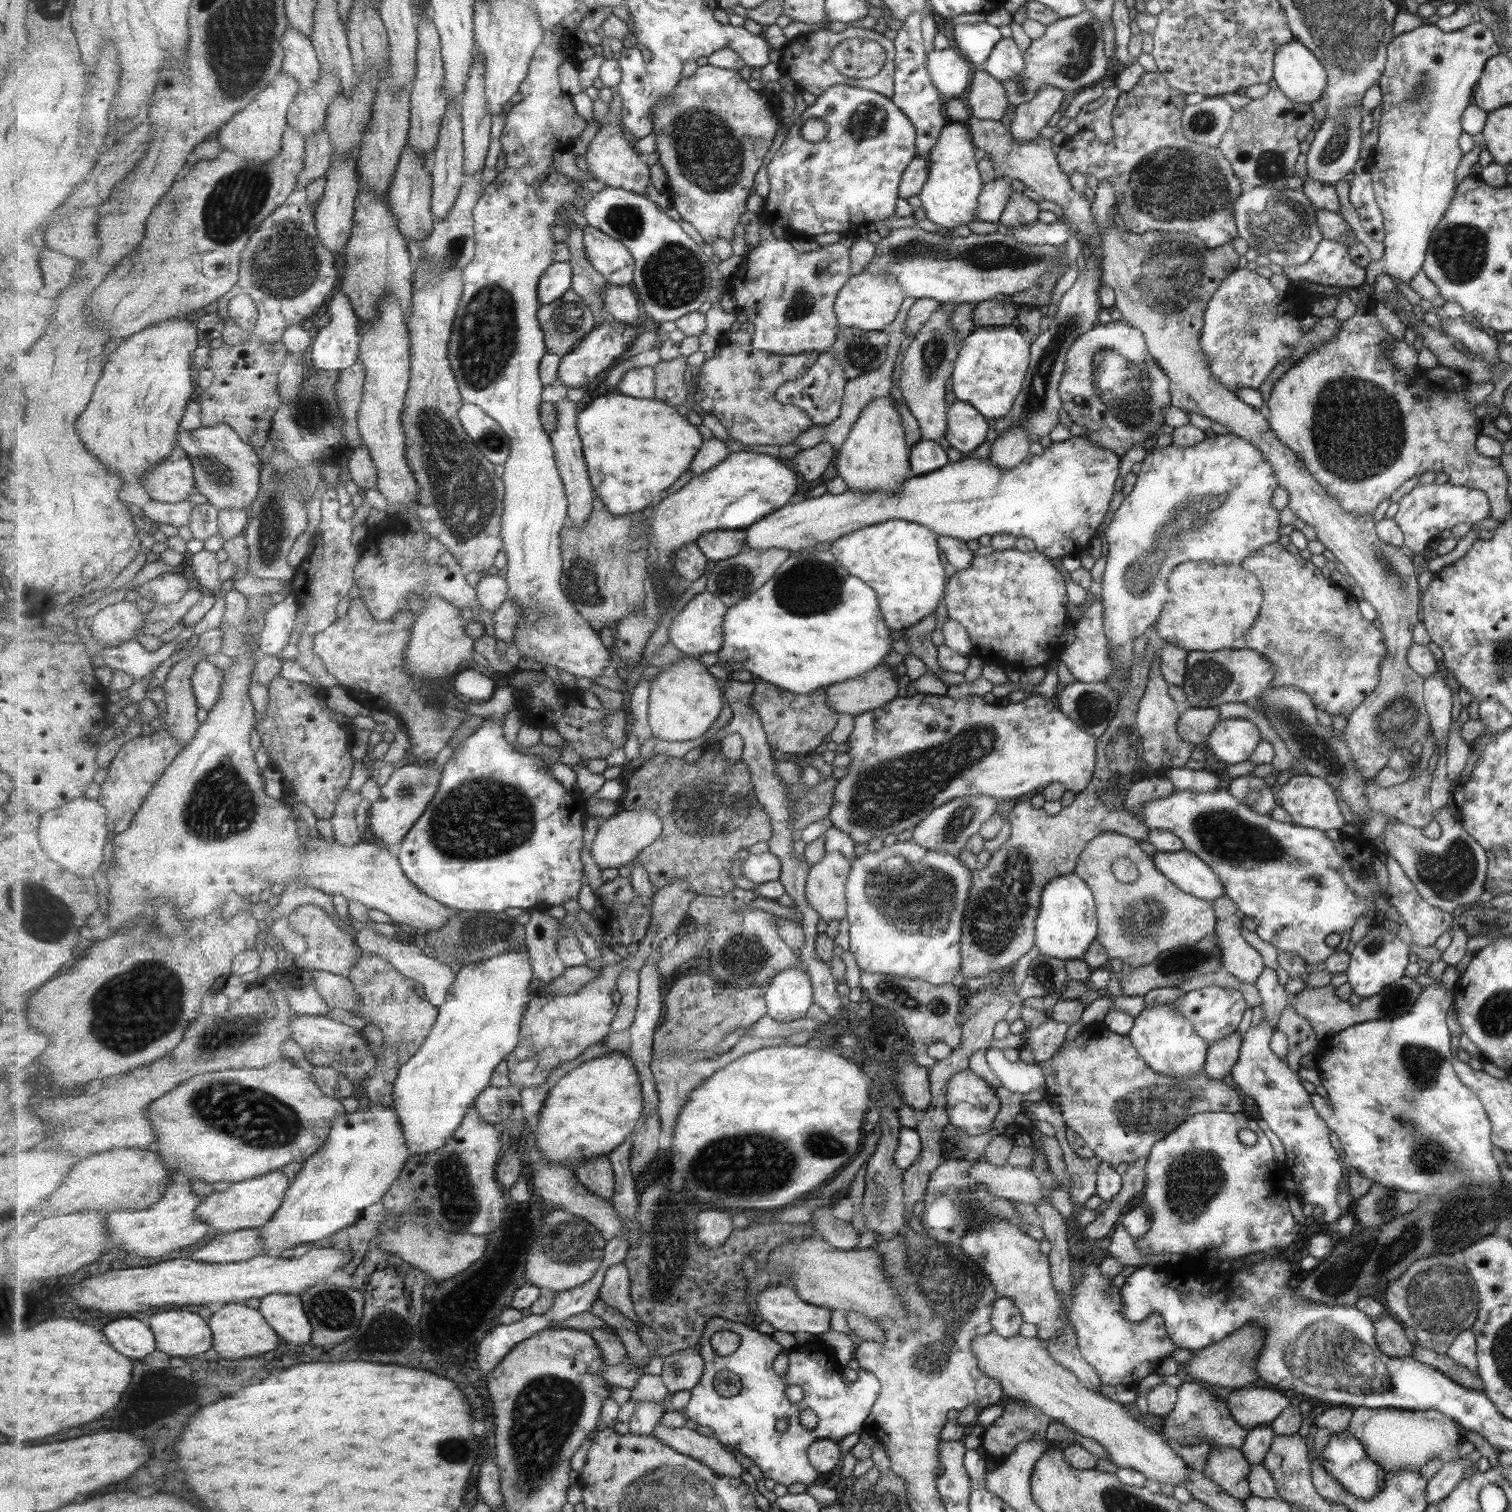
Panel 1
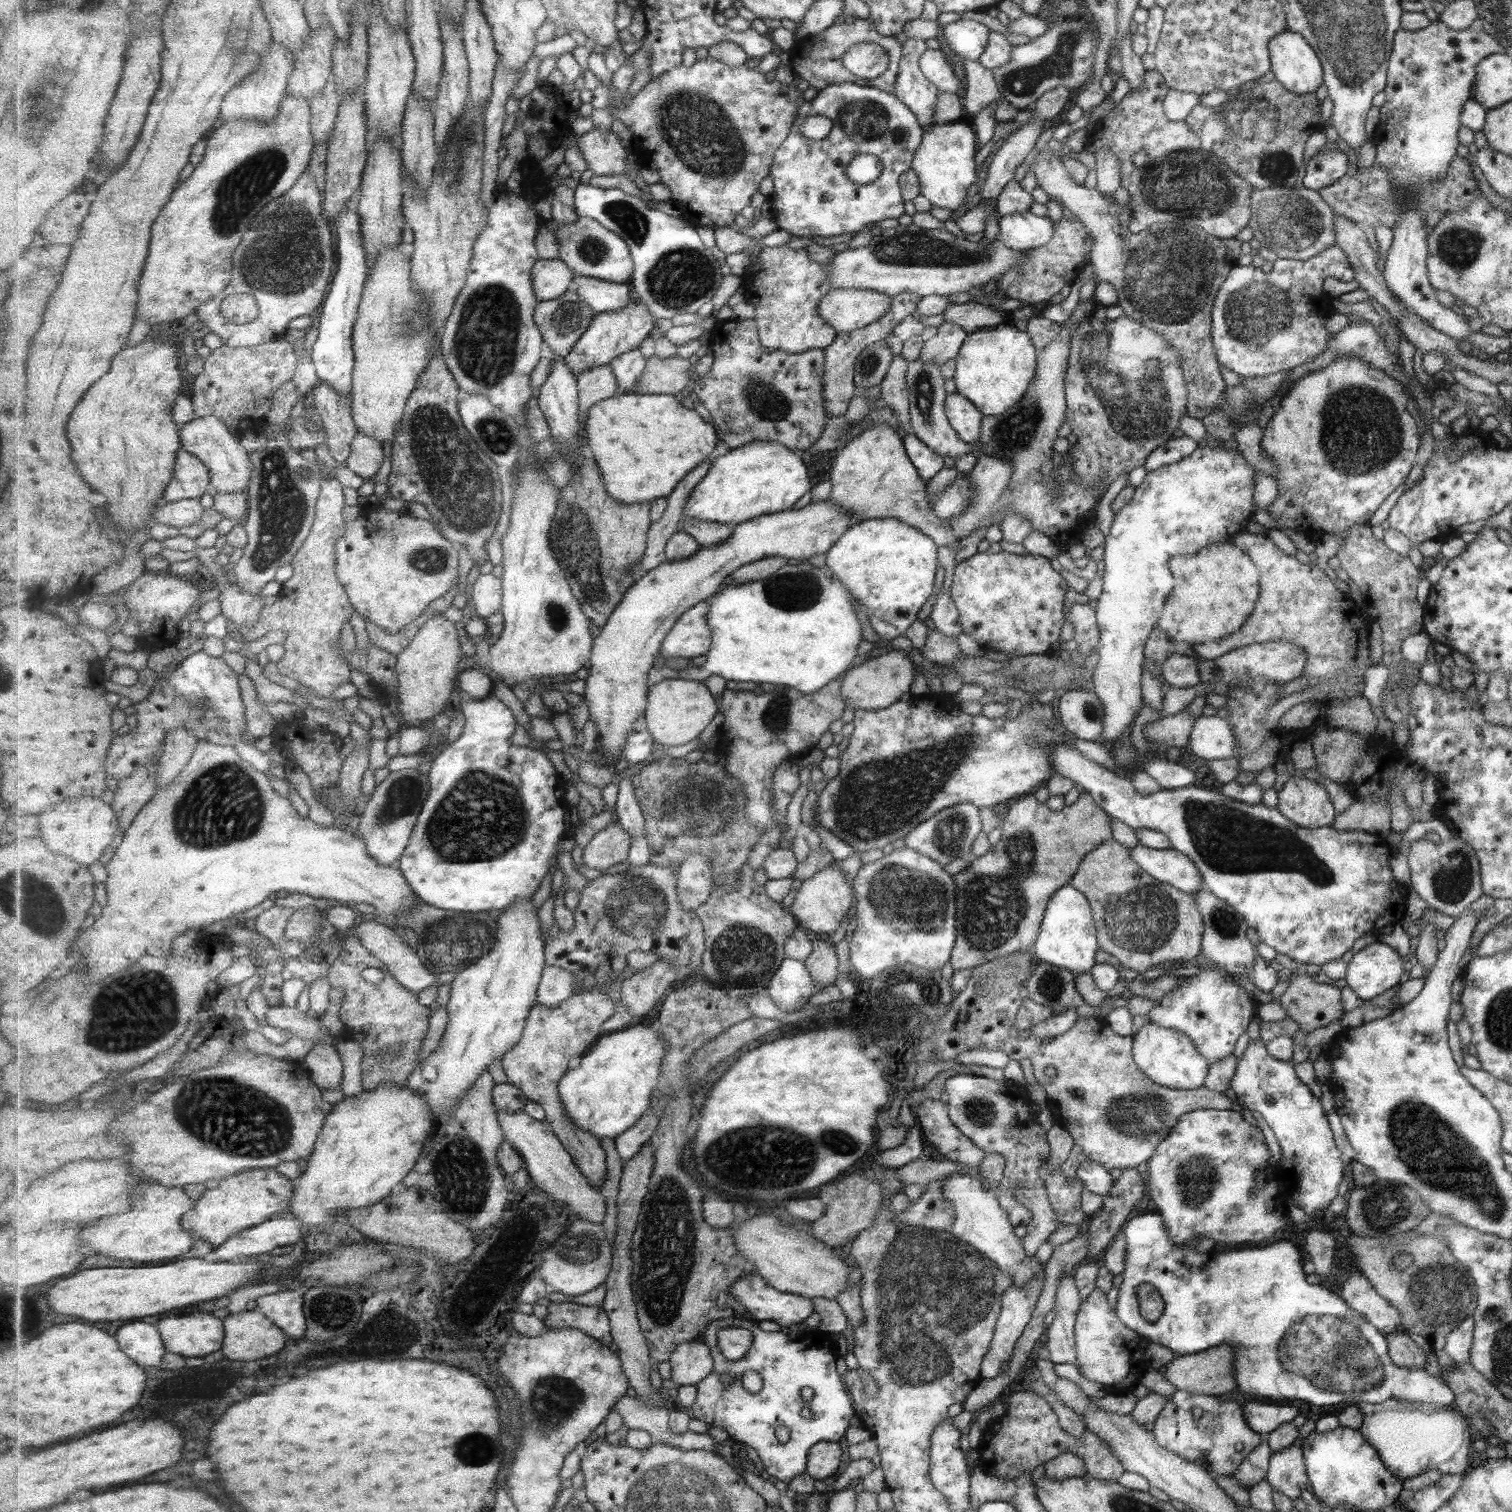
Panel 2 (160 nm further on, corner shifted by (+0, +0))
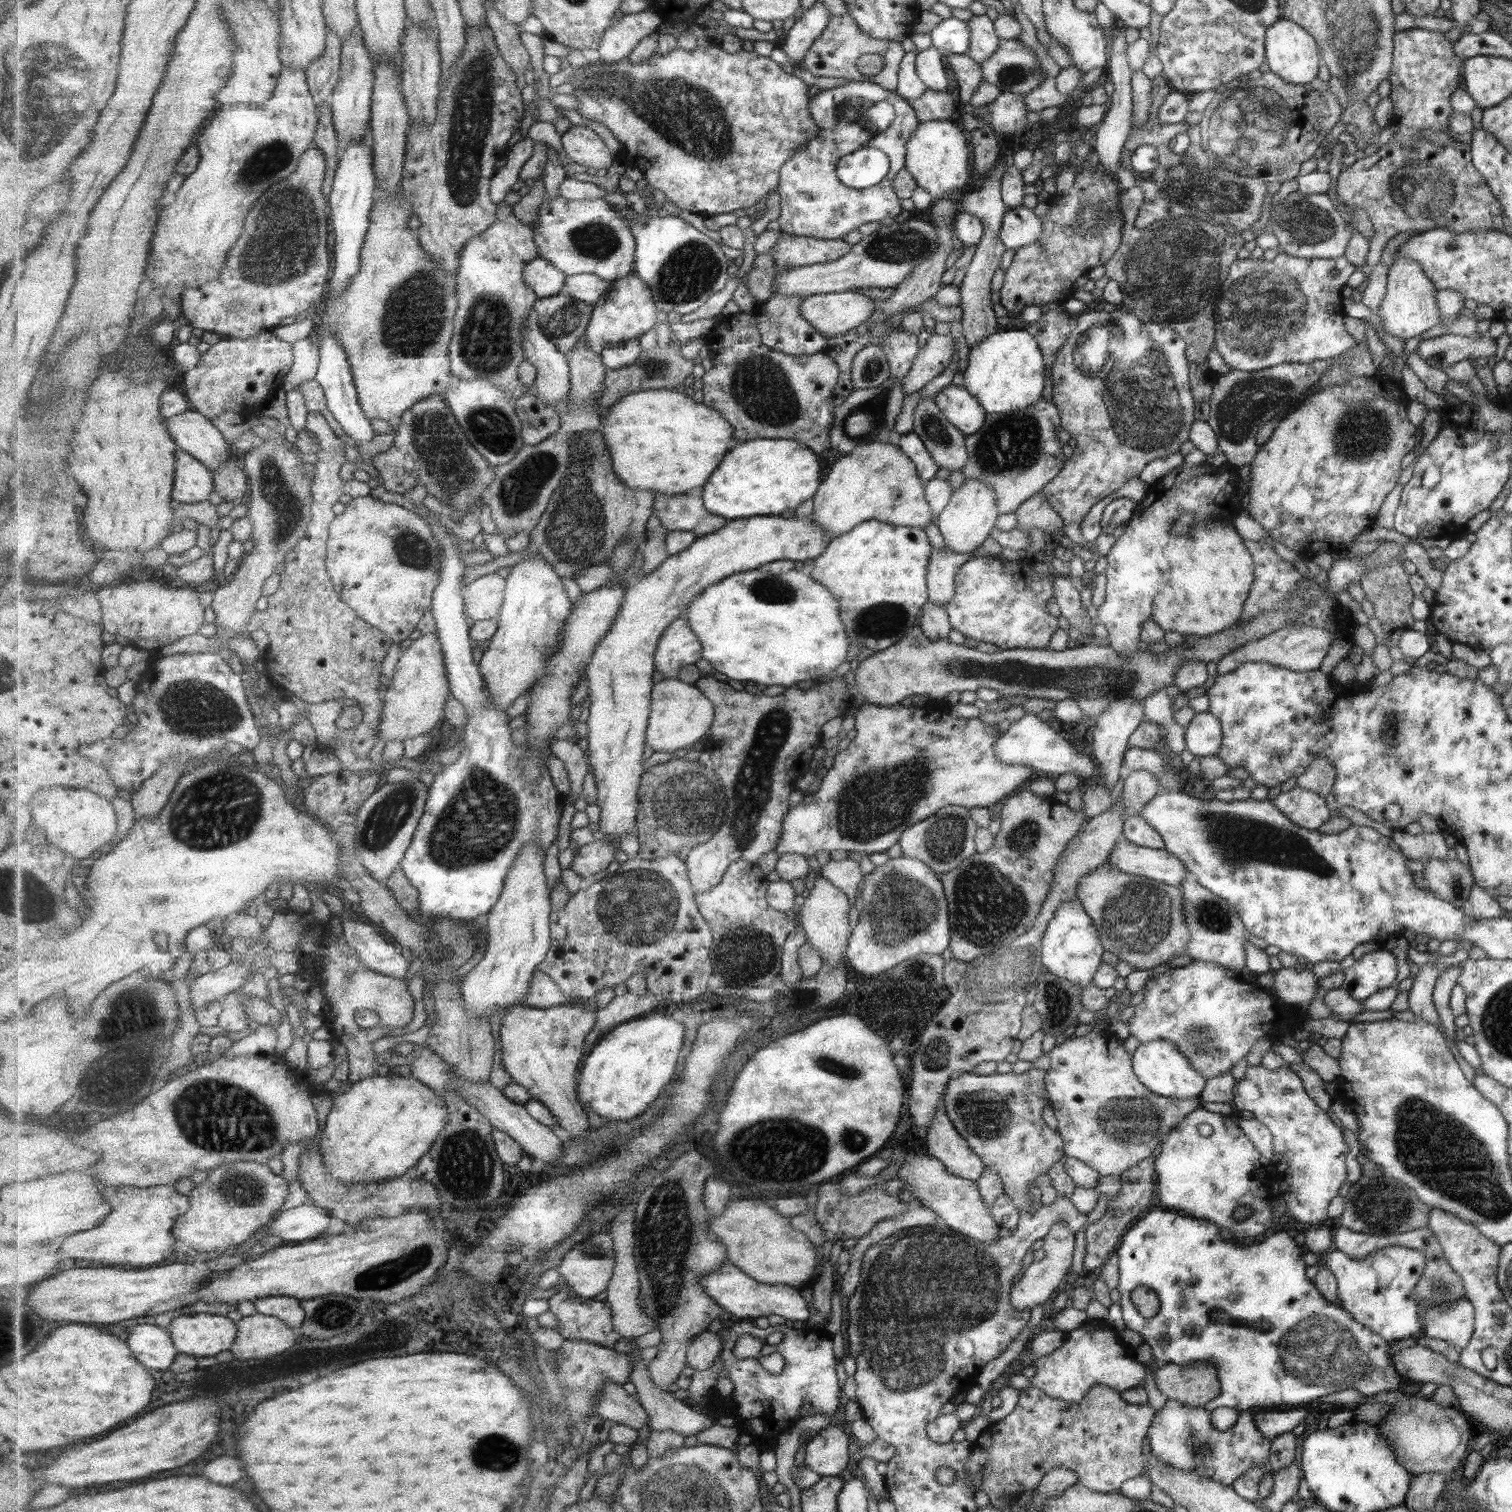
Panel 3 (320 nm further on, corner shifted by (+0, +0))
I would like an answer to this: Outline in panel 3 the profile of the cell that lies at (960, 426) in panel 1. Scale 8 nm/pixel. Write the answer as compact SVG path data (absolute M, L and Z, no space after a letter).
M960 385L943 387L934 396L941 414L945 415L956 430L963 436L971 436L980 430L987 415L984 407L977 402L973 394Z

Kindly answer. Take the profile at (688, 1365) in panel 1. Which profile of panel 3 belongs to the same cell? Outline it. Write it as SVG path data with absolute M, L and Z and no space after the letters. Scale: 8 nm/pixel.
M716 1328L709 1329L705 1332L702 1332L700 1335L697 1335L692 1345L688 1350L688 1366L692 1366L694 1371L707 1370L708 1368L713 1368L715 1360L719 1358L719 1355L722 1354L722 1349L724 1348L724 1342L720 1333Z

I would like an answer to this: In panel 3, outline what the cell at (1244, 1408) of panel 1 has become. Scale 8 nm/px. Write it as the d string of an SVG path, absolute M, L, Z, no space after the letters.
M1290 1408L1286 1411L1260 1411L1254 1415L1254 1422L1261 1434L1272 1440L1280 1434L1291 1432L1303 1422L1303 1418L1305 1410Z

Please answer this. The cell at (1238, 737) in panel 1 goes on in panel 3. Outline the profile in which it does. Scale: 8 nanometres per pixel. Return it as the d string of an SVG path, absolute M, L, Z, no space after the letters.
M1208 712L1191 718L1184 730L1184 749L1199 757L1215 755L1221 742L1220 724Z

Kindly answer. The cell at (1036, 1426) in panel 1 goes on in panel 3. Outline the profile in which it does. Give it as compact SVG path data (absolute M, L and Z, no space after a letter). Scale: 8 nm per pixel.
M1027 1385L1019 1392L1019 1400L1007 1417L988 1424L978 1435L977 1441L971 1442L969 1455L964 1463L966 1480L973 1493L984 1492L988 1504L999 1510L1009 1509L1009 1502L1021 1496L1022 1492L1035 1489L1041 1477L1053 1468L1072 1470L1077 1477L1076 1484L1081 1484L1093 1492L1117 1493L1120 1486L1131 1478L1144 1472L1143 1437L1155 1411L1148 1404L1128 1404L1116 1390L1105 1385L1092 1386L1081 1402L1067 1403L1051 1399L1037 1387Z

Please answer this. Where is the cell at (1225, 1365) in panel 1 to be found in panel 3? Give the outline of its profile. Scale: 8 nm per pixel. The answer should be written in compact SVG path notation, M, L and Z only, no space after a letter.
M1196 1362L1187 1366L1164 1363L1158 1365L1152 1376L1163 1396L1183 1406L1203 1406L1220 1393L1216 1368L1210 1362Z

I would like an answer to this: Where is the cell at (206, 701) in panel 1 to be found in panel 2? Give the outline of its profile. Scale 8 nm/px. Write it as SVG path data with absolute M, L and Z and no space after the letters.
M198 651L189 655L184 661L178 663L178 667L168 673L166 680L158 678L158 682L152 688L150 694L142 702L134 704L136 715L138 716L137 726L125 736L112 739L106 756L106 769L109 776L115 781L125 781L135 773L136 768L152 764L158 755L161 755L168 732L172 728L186 728L190 730L198 739L208 738L211 732L238 734L241 736L245 732L245 704L243 704L243 694L239 688L239 676L231 670L231 666L223 658L215 658L205 652Z

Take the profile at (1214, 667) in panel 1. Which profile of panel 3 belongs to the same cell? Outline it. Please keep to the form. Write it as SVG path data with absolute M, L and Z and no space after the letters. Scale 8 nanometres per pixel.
M1295 626L1281 627L1277 631L1265 635L1257 641L1249 641L1247 644L1235 649L1217 662L1217 677L1236 670L1239 666L1249 662L1267 662L1273 666L1281 666L1293 672L1309 672L1319 669L1319 665L1331 646L1331 634L1323 627Z

